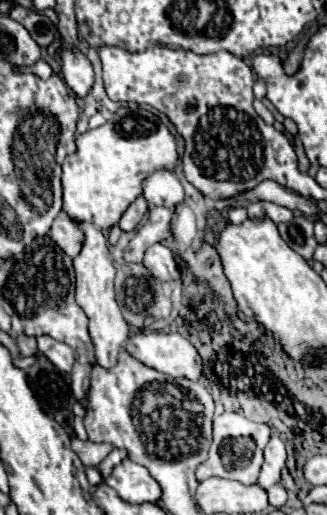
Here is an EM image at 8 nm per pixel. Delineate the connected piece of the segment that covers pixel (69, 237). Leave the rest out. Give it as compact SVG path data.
M61 212L51 230L49 230L51 240L55 240L55 244L67 254L67 256L77 256L83 244L83 232L69 220L69 216L65 216L65 212Z

